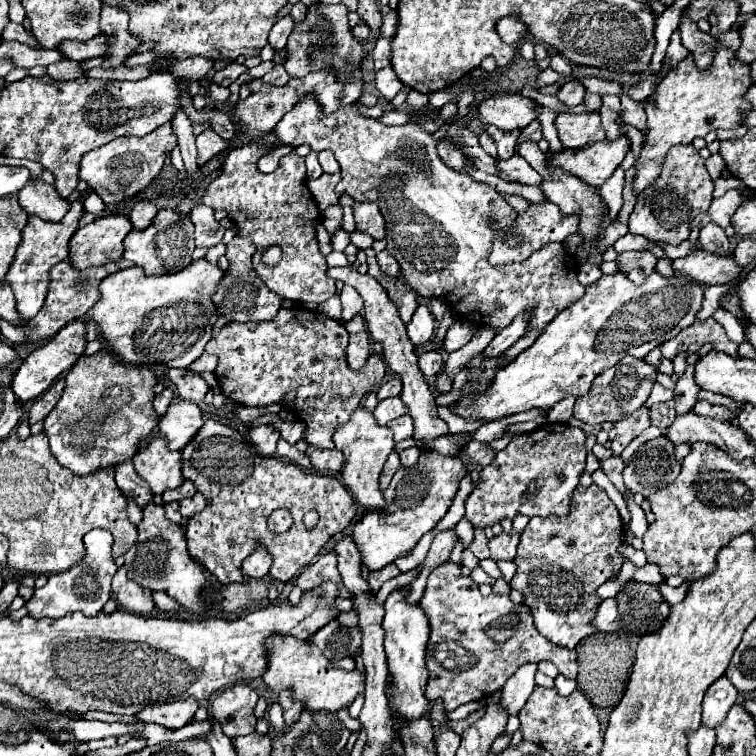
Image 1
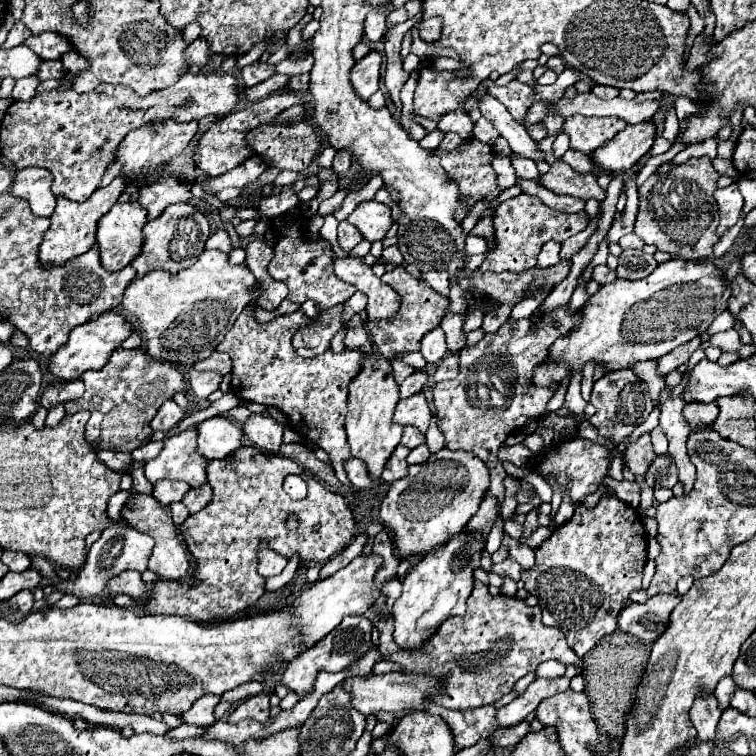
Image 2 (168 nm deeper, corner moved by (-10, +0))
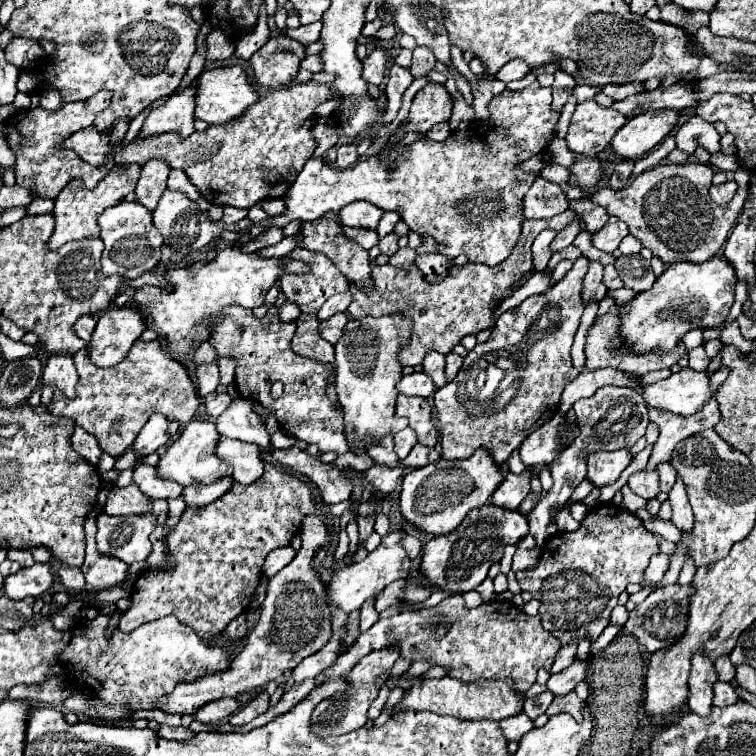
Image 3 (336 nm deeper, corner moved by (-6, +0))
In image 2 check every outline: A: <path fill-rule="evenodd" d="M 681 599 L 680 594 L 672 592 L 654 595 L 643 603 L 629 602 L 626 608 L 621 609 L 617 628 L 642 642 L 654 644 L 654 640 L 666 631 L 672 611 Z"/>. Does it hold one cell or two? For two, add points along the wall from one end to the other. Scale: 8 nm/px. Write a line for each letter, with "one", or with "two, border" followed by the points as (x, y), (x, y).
A: one

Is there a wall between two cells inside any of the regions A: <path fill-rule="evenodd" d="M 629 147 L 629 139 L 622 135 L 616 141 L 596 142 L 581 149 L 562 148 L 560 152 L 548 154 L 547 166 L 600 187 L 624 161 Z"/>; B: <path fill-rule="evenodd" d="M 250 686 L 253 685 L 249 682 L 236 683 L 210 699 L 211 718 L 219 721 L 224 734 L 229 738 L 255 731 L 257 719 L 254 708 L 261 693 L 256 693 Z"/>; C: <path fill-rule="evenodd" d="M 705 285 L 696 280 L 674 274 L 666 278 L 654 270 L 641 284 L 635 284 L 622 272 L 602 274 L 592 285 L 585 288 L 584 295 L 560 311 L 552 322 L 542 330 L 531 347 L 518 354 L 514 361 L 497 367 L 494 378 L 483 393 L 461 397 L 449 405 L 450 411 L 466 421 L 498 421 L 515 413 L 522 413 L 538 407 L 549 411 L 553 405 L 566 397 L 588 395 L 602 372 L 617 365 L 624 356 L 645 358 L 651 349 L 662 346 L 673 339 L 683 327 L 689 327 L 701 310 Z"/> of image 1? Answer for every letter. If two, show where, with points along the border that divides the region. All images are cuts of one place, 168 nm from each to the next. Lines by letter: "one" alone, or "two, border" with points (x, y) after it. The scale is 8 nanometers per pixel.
A: one
B: one
C: one

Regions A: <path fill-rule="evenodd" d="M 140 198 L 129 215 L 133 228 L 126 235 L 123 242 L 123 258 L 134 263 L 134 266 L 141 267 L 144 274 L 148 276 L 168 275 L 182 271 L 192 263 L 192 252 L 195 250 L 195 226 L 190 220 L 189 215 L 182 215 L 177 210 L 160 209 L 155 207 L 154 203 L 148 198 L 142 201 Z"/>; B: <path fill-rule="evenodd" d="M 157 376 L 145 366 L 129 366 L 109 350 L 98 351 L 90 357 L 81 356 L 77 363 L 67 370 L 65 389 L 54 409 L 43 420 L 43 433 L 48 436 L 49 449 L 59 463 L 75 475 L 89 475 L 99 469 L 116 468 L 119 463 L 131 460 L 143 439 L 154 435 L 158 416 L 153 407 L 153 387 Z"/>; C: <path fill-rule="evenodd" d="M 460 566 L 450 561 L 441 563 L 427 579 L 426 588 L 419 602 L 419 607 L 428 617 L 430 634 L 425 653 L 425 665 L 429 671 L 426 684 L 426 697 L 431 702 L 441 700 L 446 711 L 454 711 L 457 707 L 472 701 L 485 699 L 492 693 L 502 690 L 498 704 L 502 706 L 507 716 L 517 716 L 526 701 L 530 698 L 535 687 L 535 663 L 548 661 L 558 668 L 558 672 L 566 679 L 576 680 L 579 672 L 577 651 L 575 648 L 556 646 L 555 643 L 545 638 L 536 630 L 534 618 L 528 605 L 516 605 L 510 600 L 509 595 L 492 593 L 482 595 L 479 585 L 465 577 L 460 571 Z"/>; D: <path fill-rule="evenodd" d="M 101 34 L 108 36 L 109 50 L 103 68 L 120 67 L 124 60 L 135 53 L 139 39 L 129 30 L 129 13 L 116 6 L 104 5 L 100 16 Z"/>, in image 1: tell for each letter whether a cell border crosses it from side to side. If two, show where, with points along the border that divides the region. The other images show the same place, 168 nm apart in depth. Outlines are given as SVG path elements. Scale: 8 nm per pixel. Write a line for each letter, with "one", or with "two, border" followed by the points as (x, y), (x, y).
A: two, border (159, 210), (145, 228), (141, 230), (133, 228)
B: one
C: two, border (534, 663), (527, 662), (522, 664), (503, 683), (502, 689)
D: one

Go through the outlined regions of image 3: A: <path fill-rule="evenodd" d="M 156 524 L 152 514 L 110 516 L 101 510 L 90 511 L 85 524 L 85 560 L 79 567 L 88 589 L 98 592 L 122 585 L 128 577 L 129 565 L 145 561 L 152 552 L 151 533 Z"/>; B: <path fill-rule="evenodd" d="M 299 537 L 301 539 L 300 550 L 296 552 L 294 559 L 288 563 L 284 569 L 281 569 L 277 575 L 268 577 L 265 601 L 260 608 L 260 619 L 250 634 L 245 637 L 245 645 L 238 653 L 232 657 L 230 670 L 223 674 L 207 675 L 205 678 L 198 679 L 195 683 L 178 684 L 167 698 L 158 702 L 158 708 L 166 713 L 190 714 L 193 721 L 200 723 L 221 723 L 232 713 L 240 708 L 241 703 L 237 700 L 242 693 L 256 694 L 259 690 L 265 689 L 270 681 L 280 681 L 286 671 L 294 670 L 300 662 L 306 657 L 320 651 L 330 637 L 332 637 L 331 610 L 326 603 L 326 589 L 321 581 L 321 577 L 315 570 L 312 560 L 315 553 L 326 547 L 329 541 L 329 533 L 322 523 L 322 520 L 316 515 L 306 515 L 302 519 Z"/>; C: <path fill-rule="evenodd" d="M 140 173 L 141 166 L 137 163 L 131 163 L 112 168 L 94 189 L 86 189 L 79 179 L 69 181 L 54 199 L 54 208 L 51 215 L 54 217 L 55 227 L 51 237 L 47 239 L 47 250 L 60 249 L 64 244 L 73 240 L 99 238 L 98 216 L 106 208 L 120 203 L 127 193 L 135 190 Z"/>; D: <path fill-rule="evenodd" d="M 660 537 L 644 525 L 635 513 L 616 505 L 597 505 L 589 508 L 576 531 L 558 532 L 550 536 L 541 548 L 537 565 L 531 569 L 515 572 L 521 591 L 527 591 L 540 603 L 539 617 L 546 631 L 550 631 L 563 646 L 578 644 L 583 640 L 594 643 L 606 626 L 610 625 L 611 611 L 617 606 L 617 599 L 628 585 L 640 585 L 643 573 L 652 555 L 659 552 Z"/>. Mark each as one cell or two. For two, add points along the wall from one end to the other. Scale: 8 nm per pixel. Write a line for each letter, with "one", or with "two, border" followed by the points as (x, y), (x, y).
A: two, border (102, 511), (95, 519), (96, 532), (94, 540), (96, 548), (128, 565)
B: two, border (236, 698), (224, 697), (210, 700), (202, 704), (191, 714)
C: one
D: one

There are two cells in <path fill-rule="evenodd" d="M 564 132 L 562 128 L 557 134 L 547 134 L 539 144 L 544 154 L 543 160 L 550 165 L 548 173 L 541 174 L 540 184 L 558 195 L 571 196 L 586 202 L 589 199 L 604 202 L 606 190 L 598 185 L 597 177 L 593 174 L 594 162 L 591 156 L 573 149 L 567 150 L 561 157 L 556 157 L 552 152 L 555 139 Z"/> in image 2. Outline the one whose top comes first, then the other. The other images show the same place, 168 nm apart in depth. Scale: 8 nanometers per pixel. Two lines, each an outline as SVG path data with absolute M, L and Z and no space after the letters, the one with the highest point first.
M562 128L557 134L547 134L539 144L544 154L543 160L550 165L548 173L541 174L540 184L558 195L571 196L586 202L589 199L604 202L607 197L606 190L598 185L596 175L579 173L562 161L562 157L556 157L552 152L555 139L564 132Z
M569 149L565 152L562 157L562 161L570 165L573 169L576 169L579 173L592 173L593 174L593 165L591 156L586 155L585 153L580 153L580 151L574 151Z

